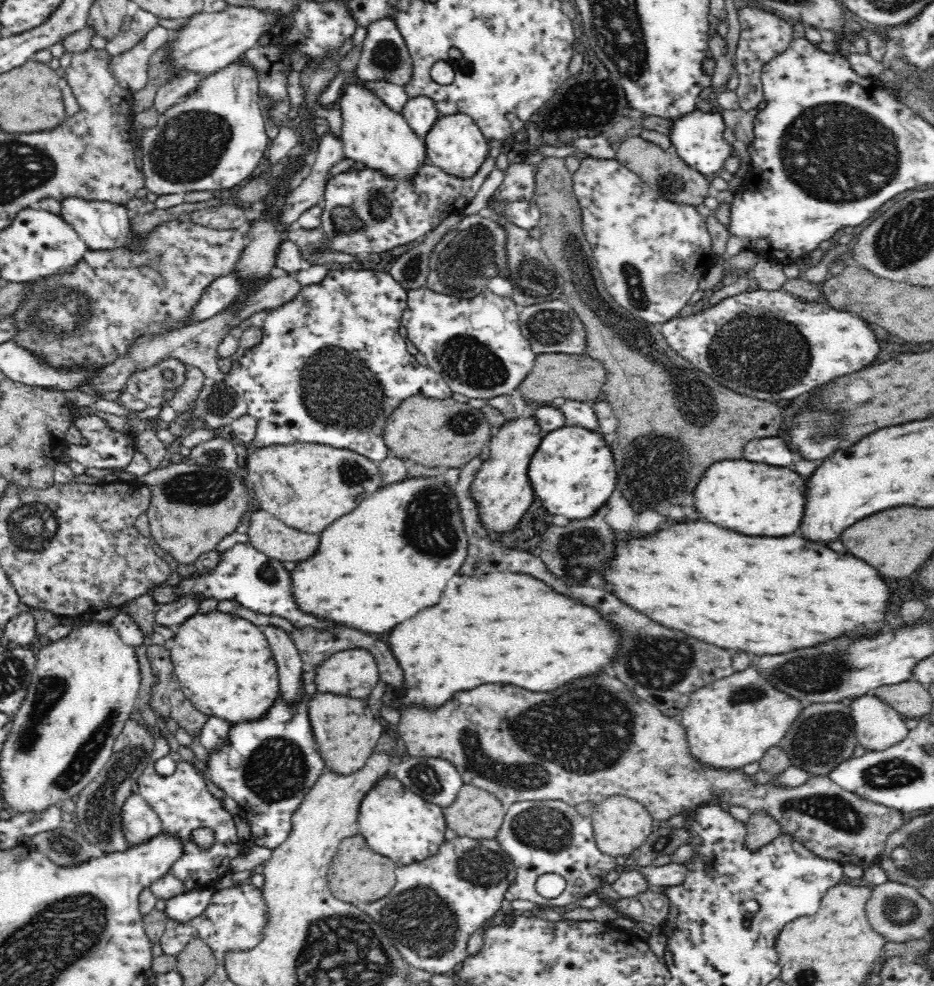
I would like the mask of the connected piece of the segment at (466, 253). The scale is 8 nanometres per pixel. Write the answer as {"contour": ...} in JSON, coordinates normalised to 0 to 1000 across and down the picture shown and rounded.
{"contour":[[[499,218],[467,247],[459,264],[458,292],[490,303],[507,302],[516,294],[527,294],[533,300],[548,296],[542,276],[542,236],[521,219]]]}

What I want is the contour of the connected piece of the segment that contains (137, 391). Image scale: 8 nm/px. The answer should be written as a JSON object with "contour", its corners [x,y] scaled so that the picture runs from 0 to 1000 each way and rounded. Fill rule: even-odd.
{"contour":[[[180,361],[178,365],[165,371],[150,373],[143,379],[139,379],[135,389],[128,394],[126,404],[121,407],[138,418],[150,418],[157,414],[169,413],[175,409],[176,399],[179,396],[190,399],[198,385],[199,369],[185,361]],[[178,373],[188,378],[185,386],[176,384],[173,376]]]}

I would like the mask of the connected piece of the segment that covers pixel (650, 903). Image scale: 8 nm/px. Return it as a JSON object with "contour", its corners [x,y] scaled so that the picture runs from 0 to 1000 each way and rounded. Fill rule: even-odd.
{"contour":[[[690,904],[666,912],[664,927],[679,931],[683,937],[709,939],[716,925],[716,913],[711,906]]]}

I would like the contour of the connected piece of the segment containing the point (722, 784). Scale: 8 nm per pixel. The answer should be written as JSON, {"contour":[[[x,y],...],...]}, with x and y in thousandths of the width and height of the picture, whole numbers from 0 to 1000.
{"contour":[[[651,684],[615,690],[615,692],[602,696],[600,700],[593,700],[593,702],[567,702],[567,700],[559,700],[559,698],[546,698],[546,696],[535,696],[535,694],[520,694],[520,696],[512,696],[507,700],[488,702],[484,710],[480,710],[475,716],[469,716],[469,718],[456,718],[450,714],[433,714],[431,716],[437,716],[437,718],[433,718],[428,722],[430,726],[428,726],[428,733],[425,734],[425,740],[428,743],[428,748],[433,751],[436,763],[440,768],[469,768],[482,772],[488,778],[490,784],[493,784],[496,795],[507,796],[527,804],[527,806],[533,808],[533,811],[542,819],[555,812],[573,811],[597,811],[616,818],[622,813],[636,813],[638,815],[649,811],[652,807],[664,806],[671,807],[690,816],[699,831],[715,834],[718,828],[724,828],[724,826],[736,823],[742,817],[749,815],[749,813],[754,813],[754,811],[760,811],[762,808],[769,807],[771,809],[770,813],[779,813],[784,817],[799,817],[803,825],[809,824],[813,820],[824,823],[825,827],[835,835],[837,844],[847,846],[854,854],[858,854],[863,860],[866,860],[872,866],[880,870],[895,872],[901,878],[913,875],[925,879],[938,875],[938,872],[946,864],[946,855],[949,850],[951,850],[951,846],[961,842],[964,836],[968,834],[965,824],[957,823],[957,820],[946,816],[942,817],[908,803],[897,797],[887,787],[867,787],[861,796],[844,800],[827,798],[824,794],[809,796],[804,788],[792,784],[790,780],[777,781],[754,778],[752,774],[741,770],[741,766],[737,762],[734,741],[727,734],[726,729],[711,726],[711,723],[707,722],[706,718],[702,718],[699,714],[694,714],[693,710],[683,710],[679,706],[679,702],[668,692],[664,692],[664,690],[660,690],[660,688],[651,686]]]}

